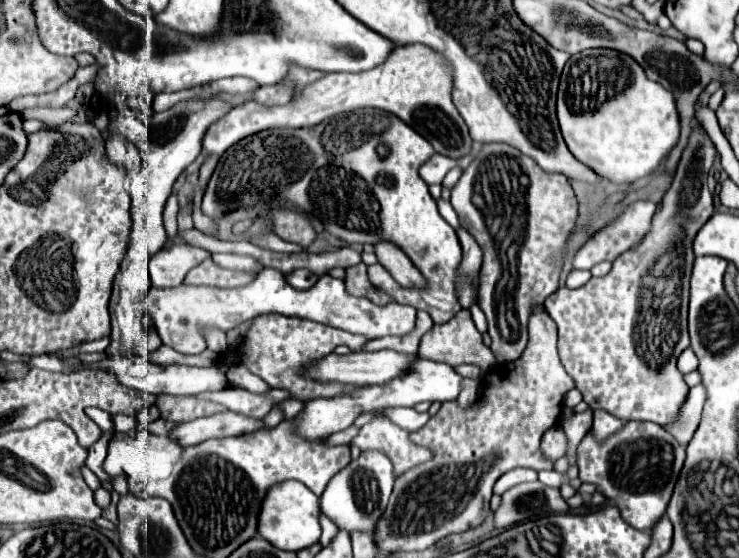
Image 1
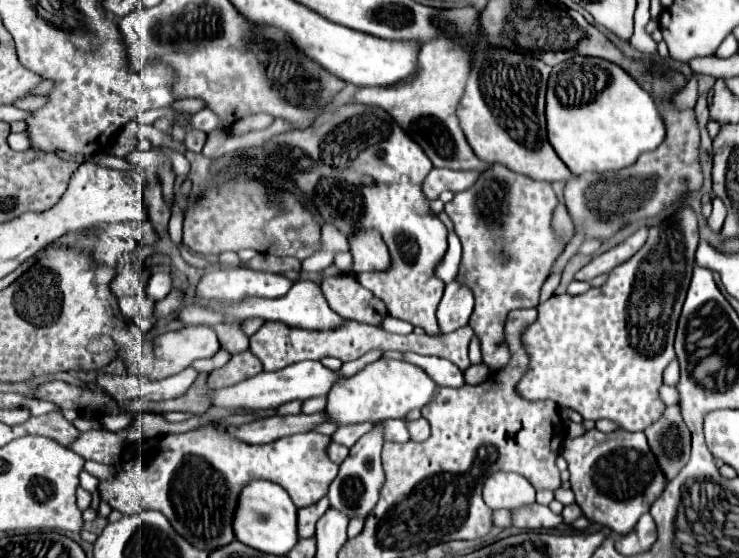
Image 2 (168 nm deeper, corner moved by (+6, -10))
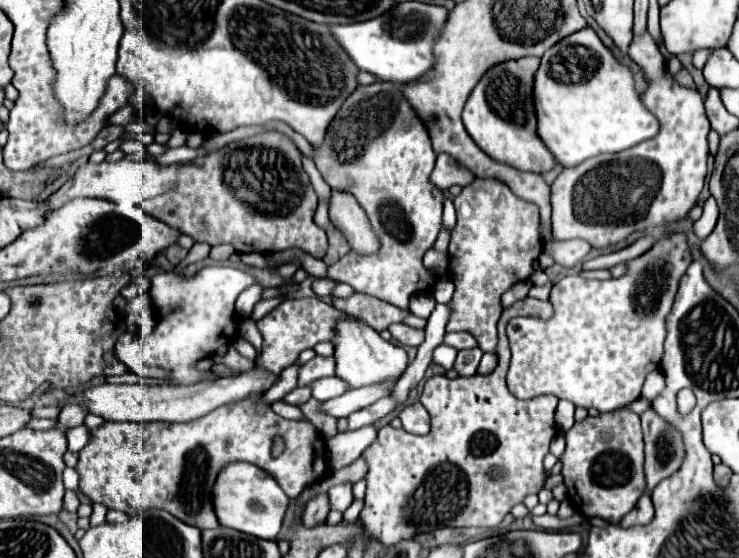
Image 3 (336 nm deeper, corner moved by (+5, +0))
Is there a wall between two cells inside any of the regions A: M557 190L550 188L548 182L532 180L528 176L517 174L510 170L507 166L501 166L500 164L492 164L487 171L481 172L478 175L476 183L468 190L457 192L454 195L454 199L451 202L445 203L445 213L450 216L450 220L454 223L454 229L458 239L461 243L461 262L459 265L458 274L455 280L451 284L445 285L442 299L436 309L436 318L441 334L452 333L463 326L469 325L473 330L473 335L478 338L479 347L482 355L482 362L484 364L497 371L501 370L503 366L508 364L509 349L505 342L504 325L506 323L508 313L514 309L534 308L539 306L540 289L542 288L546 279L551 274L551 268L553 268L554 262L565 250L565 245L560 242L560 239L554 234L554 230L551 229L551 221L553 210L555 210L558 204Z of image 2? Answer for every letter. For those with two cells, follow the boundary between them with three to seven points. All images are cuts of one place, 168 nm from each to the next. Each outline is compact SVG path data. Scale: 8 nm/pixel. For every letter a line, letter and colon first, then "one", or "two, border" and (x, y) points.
A: two, border (455, 280), (469, 289), (474, 300), (468, 319), (469, 324)

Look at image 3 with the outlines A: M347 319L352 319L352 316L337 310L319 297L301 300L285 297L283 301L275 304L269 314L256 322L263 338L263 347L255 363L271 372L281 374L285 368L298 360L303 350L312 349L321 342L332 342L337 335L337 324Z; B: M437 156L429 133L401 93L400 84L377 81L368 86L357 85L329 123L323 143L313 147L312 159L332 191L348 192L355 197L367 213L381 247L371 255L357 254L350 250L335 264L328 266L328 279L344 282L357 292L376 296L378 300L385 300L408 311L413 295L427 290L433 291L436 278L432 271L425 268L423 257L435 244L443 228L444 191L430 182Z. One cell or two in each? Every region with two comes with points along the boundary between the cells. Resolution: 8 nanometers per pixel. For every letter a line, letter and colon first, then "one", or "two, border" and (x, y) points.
A: one
B: one

